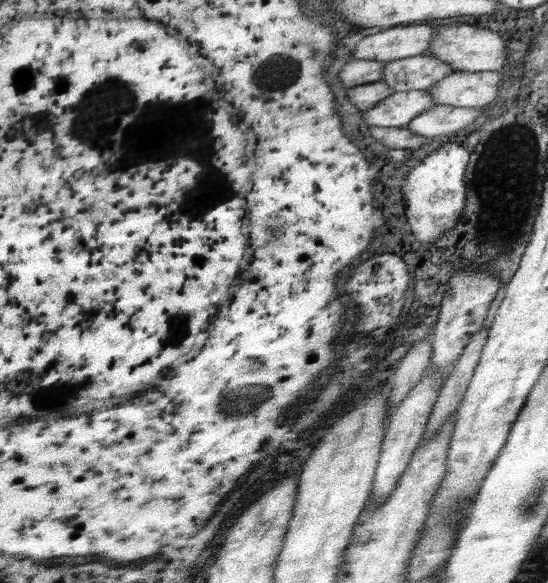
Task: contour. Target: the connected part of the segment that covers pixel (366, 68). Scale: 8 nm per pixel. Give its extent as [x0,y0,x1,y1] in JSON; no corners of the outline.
[336,58,385,88]

